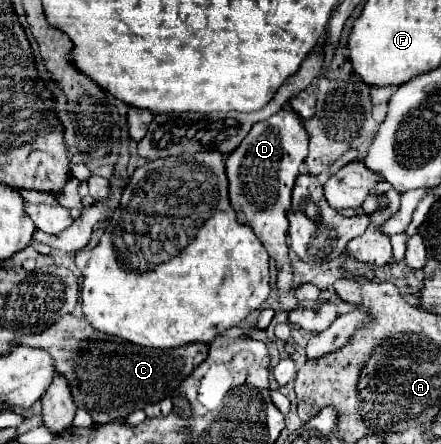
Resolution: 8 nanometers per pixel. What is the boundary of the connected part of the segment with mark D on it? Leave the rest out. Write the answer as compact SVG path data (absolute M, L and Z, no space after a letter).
M282 110L264 122L254 124L242 144L226 158L226 174L230 180L230 202L238 214L238 222L252 226L262 240L268 254L276 260L276 288L280 296L292 294L294 270L288 258L286 212L290 210L290 196L300 174L300 164L308 156L308 136L298 112Z

